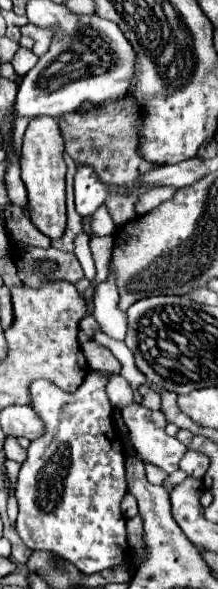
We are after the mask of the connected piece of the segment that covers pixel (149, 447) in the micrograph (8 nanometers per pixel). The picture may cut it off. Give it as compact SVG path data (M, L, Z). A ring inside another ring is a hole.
M127 404L121 414L129 428L131 442L143 460L165 472L175 472L179 468L179 458L183 458L187 448L177 438L165 434L167 420L163 412L149 410L141 404Z

